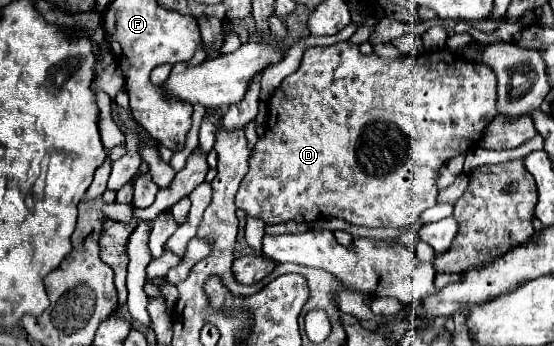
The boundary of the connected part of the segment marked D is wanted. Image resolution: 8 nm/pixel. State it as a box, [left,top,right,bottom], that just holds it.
[235,42,497,228]

